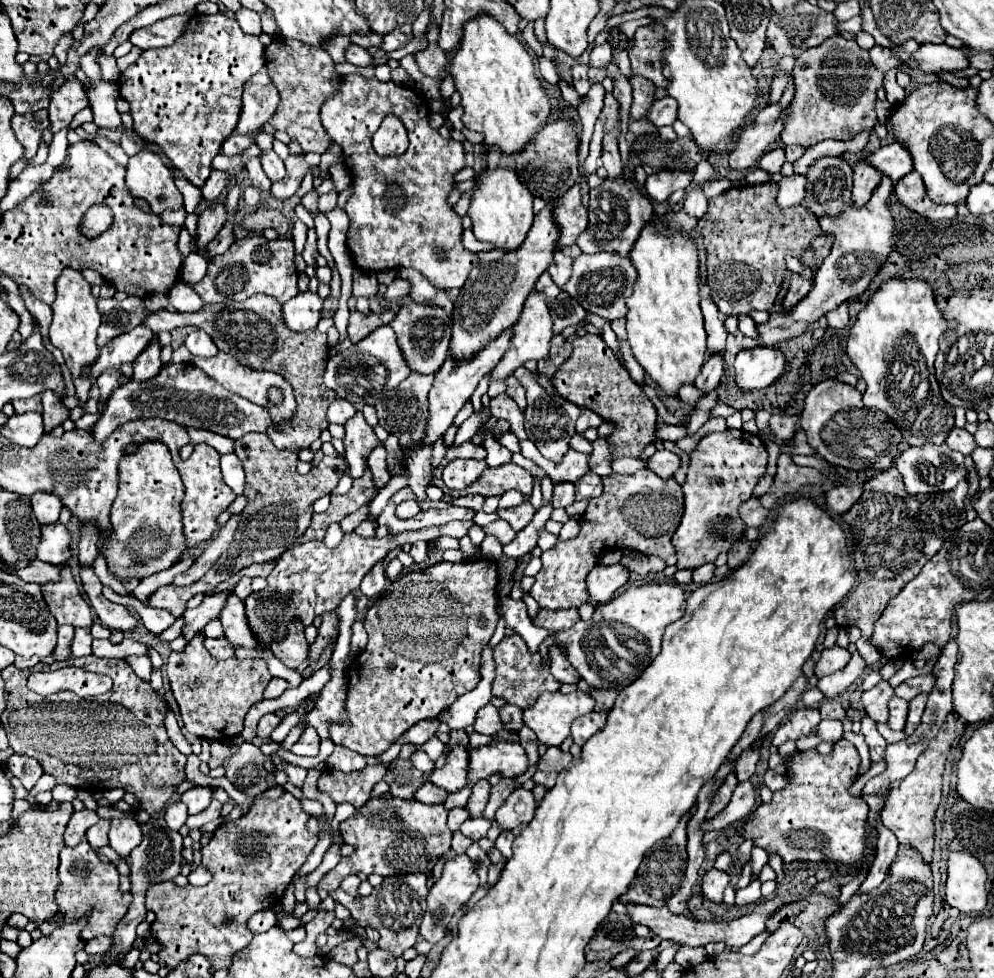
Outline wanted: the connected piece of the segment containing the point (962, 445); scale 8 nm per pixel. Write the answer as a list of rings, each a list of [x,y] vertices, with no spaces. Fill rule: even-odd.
[[[953,427],[951,433],[947,435],[945,443],[953,449],[953,451],[959,451],[963,455],[971,455],[973,449],[975,449],[975,441],[973,441],[973,435],[967,433],[965,429],[959,429],[959,427]]]

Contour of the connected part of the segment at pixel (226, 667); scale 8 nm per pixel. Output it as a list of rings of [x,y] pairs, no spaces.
[[[193,637],[181,653],[171,653],[167,675],[173,695],[181,709],[185,729],[201,739],[227,741],[243,731],[245,713],[263,699],[271,673],[263,659],[227,659],[219,661],[203,647],[203,637]]]

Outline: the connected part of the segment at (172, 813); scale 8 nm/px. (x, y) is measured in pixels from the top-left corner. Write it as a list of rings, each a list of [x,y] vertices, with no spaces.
[[[173,801],[173,803],[169,803],[167,809],[165,809],[165,821],[167,821],[167,825],[169,825],[171,829],[179,831],[181,825],[185,825],[185,821],[187,821],[185,805],[183,805],[181,801]]]

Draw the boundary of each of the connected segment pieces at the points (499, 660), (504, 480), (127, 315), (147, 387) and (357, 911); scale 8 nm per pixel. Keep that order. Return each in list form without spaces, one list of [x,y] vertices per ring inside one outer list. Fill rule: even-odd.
[[[515,633],[505,637],[493,651],[495,659],[495,681],[493,681],[493,697],[501,697],[511,705],[517,705],[521,709],[535,703],[535,699],[545,691],[559,691],[561,683],[551,675],[549,671],[549,657],[545,661],[545,667],[541,667],[541,655],[531,653],[525,647],[525,641]]]
[[[507,463],[507,465],[497,467],[497,469],[485,469],[481,473],[481,479],[477,479],[477,483],[471,483],[469,487],[465,487],[461,491],[453,491],[453,489],[449,489],[445,485],[441,485],[441,489],[449,497],[461,497],[463,491],[469,493],[469,495],[483,495],[483,497],[497,495],[497,497],[501,497],[509,489],[517,489],[525,497],[531,497],[533,477],[529,475],[529,471],[521,469],[519,465]]]
[[[101,299],[99,301],[99,313],[101,313],[101,327],[97,335],[97,345],[103,347],[109,343],[109,339],[123,335],[145,321],[147,309],[119,309],[117,299]]]
[[[181,363],[165,365],[159,375],[149,381],[131,379],[123,387],[115,389],[107,401],[101,419],[95,423],[93,437],[97,439],[97,443],[103,443],[107,435],[111,435],[119,425],[147,417],[159,417],[165,421],[175,421],[179,425],[207,429],[229,439],[239,439],[241,435],[247,435],[251,431],[265,433],[271,425],[271,417],[265,407],[249,403],[249,399],[237,393],[225,391],[225,387],[221,387],[215,379],[205,375],[205,371],[201,371],[193,363]]]
[[[409,873],[409,875],[391,875],[385,877],[381,885],[373,887],[373,893],[369,897],[351,897],[343,889],[331,891],[329,895],[335,899],[335,903],[345,905],[351,911],[351,917],[361,925],[371,925],[379,931],[381,939],[377,947],[389,951],[395,957],[401,957],[401,953],[417,943],[417,931],[421,925],[421,915],[425,913],[425,897],[427,897],[427,875],[421,873]]]

